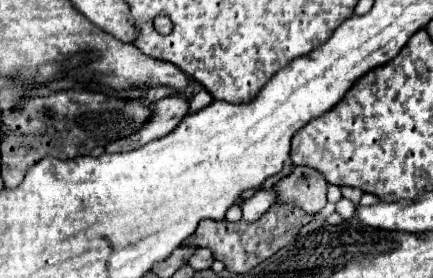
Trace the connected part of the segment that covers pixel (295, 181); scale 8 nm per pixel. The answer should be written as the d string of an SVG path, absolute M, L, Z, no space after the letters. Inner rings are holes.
M294 166L292 172L274 184L276 204L302 208L306 214L314 214L326 206L326 178L308 166Z

